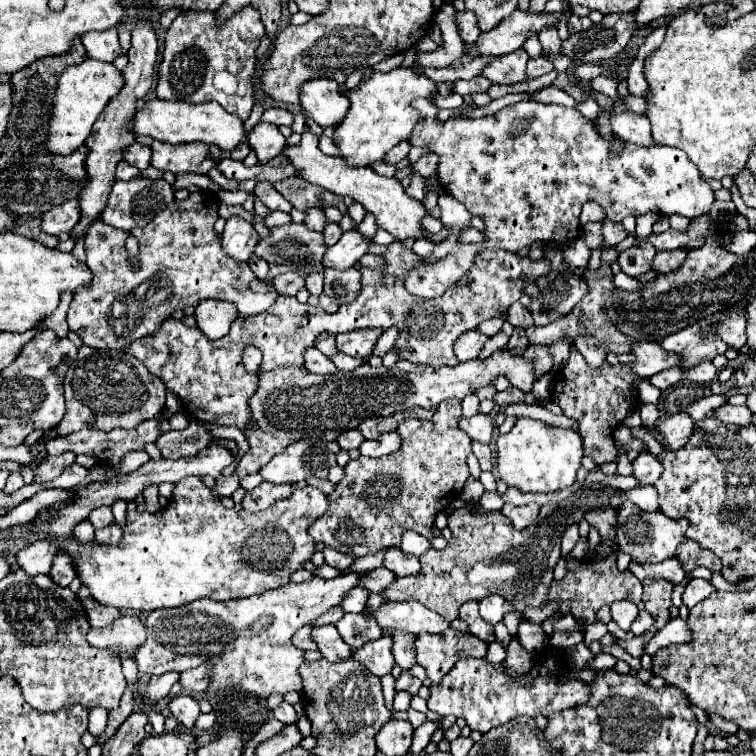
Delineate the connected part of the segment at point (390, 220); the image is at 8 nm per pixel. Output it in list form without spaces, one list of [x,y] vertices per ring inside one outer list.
[[[310,131],[302,133],[302,139],[298,145],[286,145],[284,147],[284,155],[286,159],[300,171],[300,177],[304,177],[308,183],[320,185],[336,195],[342,197],[352,197],[356,203],[364,205],[364,209],[368,213],[372,213],[376,217],[376,223],[386,229],[388,233],[392,233],[396,239],[404,241],[404,239],[420,239],[426,237],[422,235],[422,227],[420,221],[426,215],[426,209],[420,201],[410,199],[404,193],[404,187],[400,185],[398,179],[394,177],[380,177],[378,173],[374,173],[372,167],[344,167],[344,159],[340,157],[330,157],[324,155],[318,147],[318,137]]]

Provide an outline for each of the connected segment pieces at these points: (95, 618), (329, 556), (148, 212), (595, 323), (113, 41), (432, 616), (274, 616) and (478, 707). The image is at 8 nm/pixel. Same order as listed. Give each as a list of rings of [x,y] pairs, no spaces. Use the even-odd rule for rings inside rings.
[[[80,587],[78,593],[76,593],[76,597],[78,597],[80,603],[84,605],[88,623],[90,623],[92,627],[106,627],[108,623],[114,623],[114,621],[120,617],[120,609],[114,609],[114,607],[106,607],[106,605],[96,603],[96,601],[88,595],[88,589],[86,589],[86,587]]]
[[[324,547],[324,561],[330,565],[330,567],[336,567],[338,571],[344,571],[346,567],[350,567],[354,563],[354,557],[348,557],[344,553],[338,553],[338,551],[332,551],[330,547]]]
[[[134,177],[130,181],[116,181],[112,185],[110,201],[108,201],[106,209],[102,211],[102,221],[106,225],[112,225],[116,229],[130,233],[136,227],[144,227],[150,219],[154,219],[154,215],[158,211],[162,211],[172,201],[174,201],[172,187],[164,179],[152,181],[152,179],[144,179],[144,177]]]
[[[600,265],[596,271],[586,271],[584,273],[586,279],[588,279],[588,295],[572,309],[572,313],[568,313],[566,317],[562,317],[560,321],[556,323],[550,323],[546,327],[530,327],[526,329],[526,335],[528,335],[528,341],[530,345],[552,345],[560,339],[568,339],[586,359],[586,363],[594,369],[602,367],[602,363],[606,361],[606,355],[608,353],[614,353],[614,355],[622,355],[622,353],[628,353],[630,351],[630,339],[620,333],[612,323],[608,323],[606,319],[606,313],[602,309],[604,301],[608,299],[608,295],[612,295],[612,289],[614,289],[614,283],[612,283],[612,271],[610,271],[610,265]]]
[[[116,29],[90,31],[90,33],[82,35],[82,45],[84,45],[88,57],[98,59],[98,61],[106,61],[106,63],[112,63],[122,53]]]
[[[388,601],[372,615],[384,631],[402,629],[416,635],[422,631],[440,633],[450,627],[448,619],[416,601]]]
[[[358,573],[340,575],[330,581],[314,577],[306,583],[288,583],[248,599],[220,603],[212,599],[198,599],[174,609],[156,609],[146,619],[148,639],[136,653],[138,669],[148,675],[162,675],[166,671],[182,673],[190,667],[212,661],[214,669],[208,691],[234,685],[258,697],[299,692],[302,679],[298,675],[298,667],[302,665],[304,651],[292,645],[292,635],[300,627],[312,623],[318,615],[336,607],[340,599],[356,587],[358,577]]]
[[[544,653],[538,659],[538,665],[528,675],[510,679],[504,675],[502,665],[490,665],[484,659],[460,659],[444,675],[440,683],[430,685],[430,699],[428,709],[438,715],[454,715],[464,717],[472,731],[486,733],[496,725],[508,723],[514,717],[536,717],[536,715],[550,715],[552,711],[564,711],[568,707],[576,707],[588,701],[588,683],[584,681],[568,681],[558,683],[558,667],[560,661],[546,657]]]

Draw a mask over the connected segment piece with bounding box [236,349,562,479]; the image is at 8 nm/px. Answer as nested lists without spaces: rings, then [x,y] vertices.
[[[496,351],[486,361],[474,359],[458,363],[456,367],[424,367],[408,361],[398,361],[390,369],[360,365],[354,371],[336,371],[334,375],[314,375],[304,367],[278,367],[268,373],[260,373],[260,383],[256,393],[248,399],[250,417],[254,427],[246,429],[246,441],[250,451],[244,453],[236,467],[240,479],[256,473],[268,459],[278,455],[290,443],[300,439],[320,439],[324,443],[334,441],[342,431],[356,429],[360,421],[368,417],[388,417],[396,411],[406,411],[416,407],[436,409],[438,403],[456,397],[464,399],[470,395],[472,387],[484,387],[494,381],[496,375],[504,373],[514,387],[524,391],[528,405],[540,405],[556,415],[560,415],[559,405],[549,398],[534,397],[534,365],[524,357],[514,357],[510,351]]]

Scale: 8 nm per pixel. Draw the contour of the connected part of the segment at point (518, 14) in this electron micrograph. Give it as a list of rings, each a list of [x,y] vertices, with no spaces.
[[[514,11],[510,17],[502,19],[492,31],[482,33],[476,41],[476,47],[466,45],[464,47],[466,55],[500,57],[500,55],[512,53],[522,47],[522,43],[530,33],[538,33],[540,27],[546,27],[546,25],[556,25],[556,19],[558,15],[546,15],[546,13],[528,15],[524,11]]]

